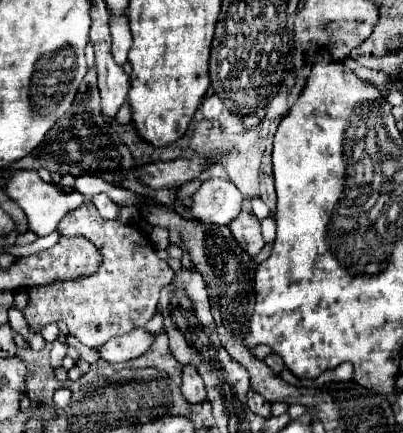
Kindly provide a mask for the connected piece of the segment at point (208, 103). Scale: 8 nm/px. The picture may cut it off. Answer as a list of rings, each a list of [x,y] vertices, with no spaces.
[[[216,94],[208,96],[202,104],[202,116],[208,118],[208,120],[216,120],[220,116],[220,112],[224,109],[224,103]]]

